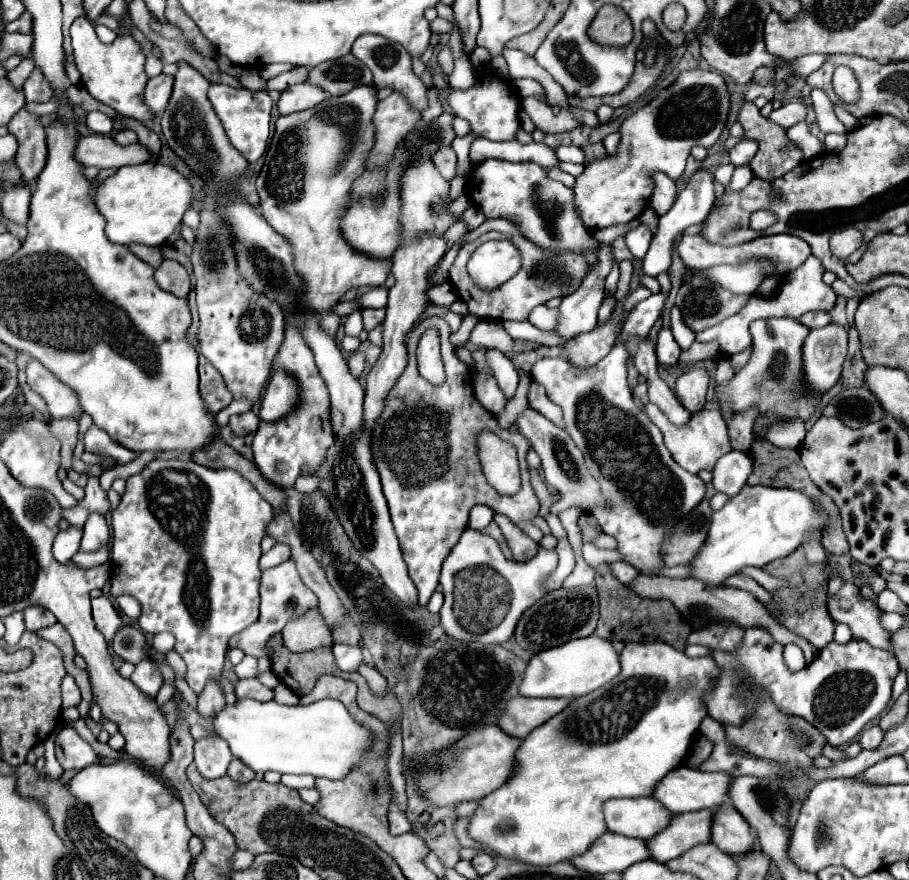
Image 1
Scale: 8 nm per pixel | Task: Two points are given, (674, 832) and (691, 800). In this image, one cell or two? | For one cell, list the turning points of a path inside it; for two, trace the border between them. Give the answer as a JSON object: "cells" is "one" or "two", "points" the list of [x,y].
{"cells":"two","points":[[673,815],[683,814],[686,812],[695,812],[705,809],[711,810]]}

